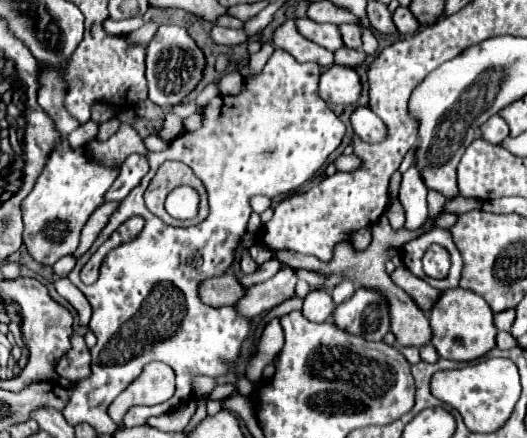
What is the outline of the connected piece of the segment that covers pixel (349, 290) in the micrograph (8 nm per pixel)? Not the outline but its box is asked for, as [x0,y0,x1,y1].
[330,282,354,304]

